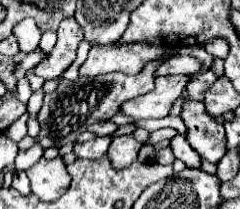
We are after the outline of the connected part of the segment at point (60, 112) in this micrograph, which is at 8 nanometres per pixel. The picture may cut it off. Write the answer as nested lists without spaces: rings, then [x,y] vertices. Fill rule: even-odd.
[[[160,57],[160,59],[154,59],[154,61],[146,63],[146,67],[138,75],[108,73],[108,75],[92,77],[92,79],[90,77],[78,77],[76,83],[68,81],[68,79],[62,79],[60,85],[56,87],[56,91],[52,91],[50,95],[44,97],[44,105],[38,111],[38,123],[40,123],[42,131],[36,137],[36,141],[44,149],[74,143],[76,137],[82,131],[86,131],[88,125],[98,123],[98,121],[106,121],[112,115],[116,115],[120,105],[124,101],[128,101],[130,97],[150,93],[154,89],[154,73],[156,73],[158,65],[162,65],[162,61],[166,61],[166,59],[168,57]]]

